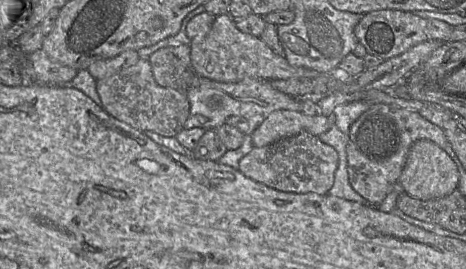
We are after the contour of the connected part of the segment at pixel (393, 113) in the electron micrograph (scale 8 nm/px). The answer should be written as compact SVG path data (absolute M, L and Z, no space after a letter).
M375 103L364 112L350 127L346 145L347 171L349 183L369 205L378 206L399 184L399 178L406 164L411 146L418 140L430 140L443 150L450 144L443 129L429 122L419 112L398 108L384 103Z

